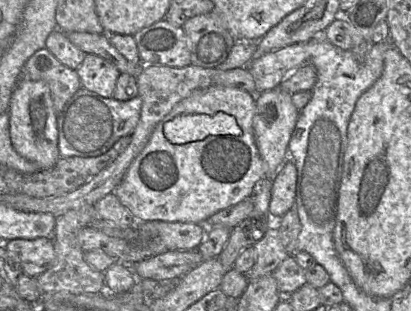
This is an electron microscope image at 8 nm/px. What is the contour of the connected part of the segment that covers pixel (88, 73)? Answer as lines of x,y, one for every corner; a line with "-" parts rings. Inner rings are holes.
89,53
86,54
76,71
81,81
81,87
102,97
113,97
120,71
112,62

